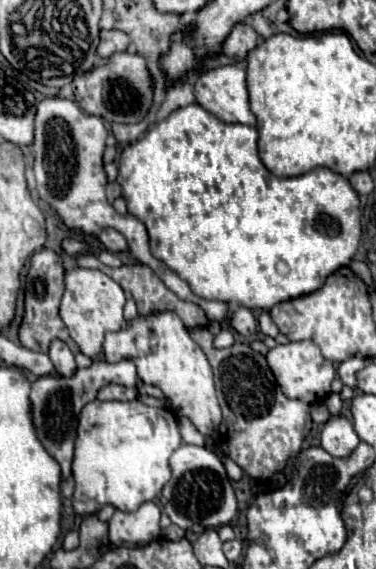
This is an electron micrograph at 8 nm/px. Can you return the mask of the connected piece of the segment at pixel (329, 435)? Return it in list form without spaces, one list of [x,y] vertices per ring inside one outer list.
[[[332,416],[322,430],[322,448],[334,458],[348,458],[360,444],[352,424],[344,416]]]

